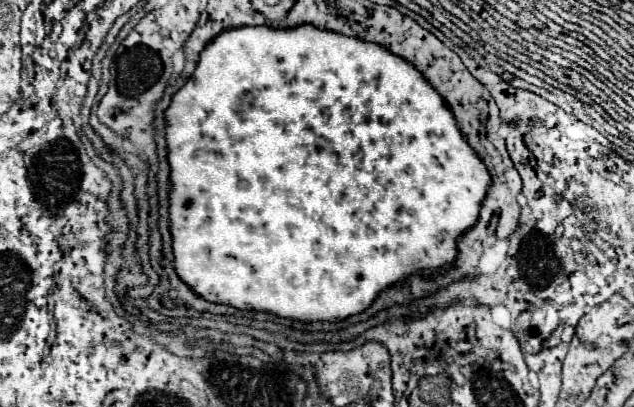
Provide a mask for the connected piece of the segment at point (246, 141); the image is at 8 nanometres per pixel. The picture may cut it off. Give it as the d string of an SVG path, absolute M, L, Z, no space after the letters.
M299 25L295 29L271 29L271 27L237 27L237 29L227 29L219 33L201 53L197 61L197 69L191 75L191 79L185 83L183 89L179 89L167 109L167 145L169 145L169 165L171 165L171 233L173 233L173 251L175 251L175 269L179 277L191 285L191 289L205 297L207 301L215 303L227 303L237 309L255 309L255 311L271 311L279 317L289 317L297 321L335 321L335 319L345 319L349 315L361 313L365 307L369 307L375 299L377 293L381 293L385 287L401 283L405 277L411 273L435 273L441 269L441 265L455 261L457 255L457 237L467 231L469 227L475 225L481 209L481 201L485 199L487 187L491 183L491 177L483 165L483 161L475 155L475 151L467 145L467 141L461 137L461 131L457 129L457 123L453 119L451 109L443 101L443 97L429 85L429 81L407 61L401 57L395 57L387 49L383 49L377 43L367 43L357 37L345 37L339 33L323 31L313 25Z

